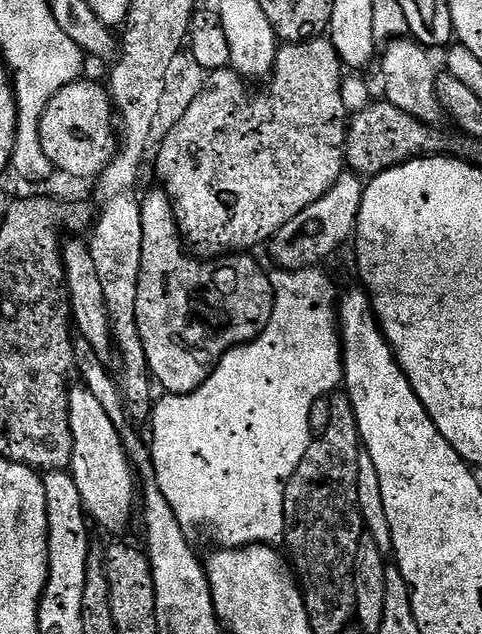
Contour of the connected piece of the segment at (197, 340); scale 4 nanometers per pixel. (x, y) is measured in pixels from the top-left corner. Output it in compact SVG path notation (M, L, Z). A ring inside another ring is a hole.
M166 191L151 192L142 197L141 210L141 274L137 286L137 330L145 346L148 373L154 383L163 387L164 393L185 396L197 391L213 374L221 358L229 350L240 348L250 340L257 339L273 318L275 288L271 276L263 273L263 268L251 254L232 254L214 263L200 262L185 251L185 241L175 225L175 211Z

